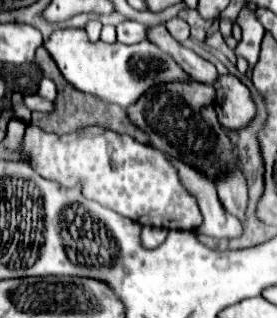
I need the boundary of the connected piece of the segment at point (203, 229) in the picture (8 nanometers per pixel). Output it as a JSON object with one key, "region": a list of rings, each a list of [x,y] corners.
{"region":[[[171,160],[171,162],[179,170],[179,176],[183,178],[183,184],[187,186],[187,190],[195,192],[197,196],[198,206],[203,214],[203,224],[199,226],[199,234],[213,236],[213,238],[227,238],[227,240],[239,238],[243,234],[243,228],[235,216],[229,216],[223,210],[217,198],[215,184],[203,174],[199,174],[197,170],[193,170],[191,166],[179,160]]]}

